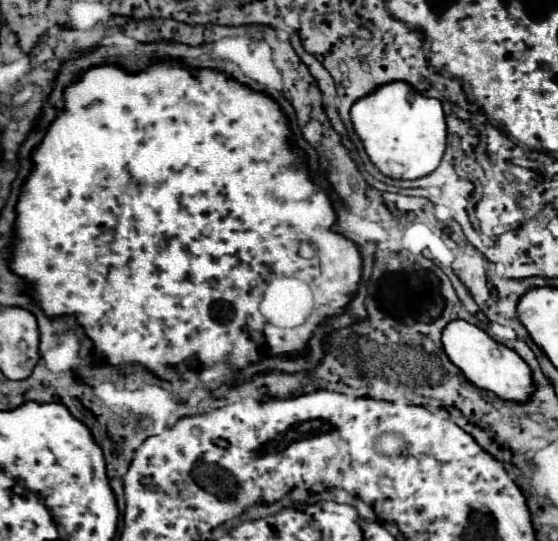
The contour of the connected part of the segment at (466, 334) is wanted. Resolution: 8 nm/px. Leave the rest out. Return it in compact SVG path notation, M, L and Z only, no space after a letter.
M455 320L447 324L443 330L443 348L451 362L455 362L455 366L463 370L469 382L473 382L477 388L497 394L501 400L525 404L535 394L535 382L529 364L515 350L499 344L479 326L465 320Z

